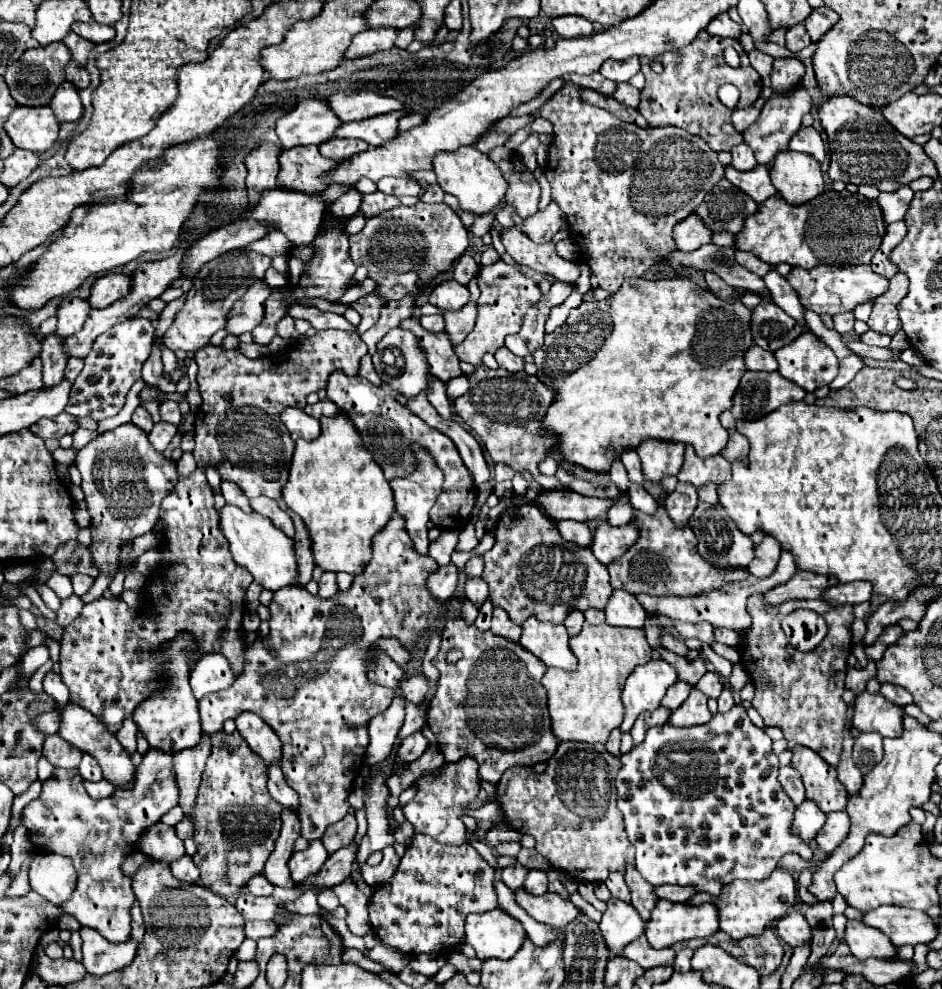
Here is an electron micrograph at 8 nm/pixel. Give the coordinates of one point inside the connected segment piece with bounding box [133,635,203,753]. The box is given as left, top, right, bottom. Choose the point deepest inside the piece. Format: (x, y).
(169, 719)

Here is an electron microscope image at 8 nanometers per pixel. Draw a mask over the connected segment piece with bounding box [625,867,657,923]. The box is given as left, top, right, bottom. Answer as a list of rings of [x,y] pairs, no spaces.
[[[627,867],[625,881],[631,889],[631,905],[637,909],[639,917],[647,923],[651,917],[651,909],[657,903],[657,897],[653,893],[653,885],[645,883],[645,879],[641,879],[641,875],[637,875],[635,867]]]

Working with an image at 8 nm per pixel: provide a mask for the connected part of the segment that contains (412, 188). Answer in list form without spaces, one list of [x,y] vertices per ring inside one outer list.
[[[386,177],[377,182],[377,188],[381,192],[387,193],[387,195],[395,195],[395,197],[419,195],[419,191],[421,191],[419,183],[413,179],[391,179],[388,183]]]

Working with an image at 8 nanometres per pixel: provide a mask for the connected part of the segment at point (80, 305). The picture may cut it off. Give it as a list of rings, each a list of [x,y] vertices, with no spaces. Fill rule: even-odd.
[[[65,297],[57,305],[57,319],[59,319],[57,333],[61,337],[69,337],[69,335],[77,333],[83,327],[89,311],[91,311],[91,307],[89,307],[89,303],[85,299]]]

